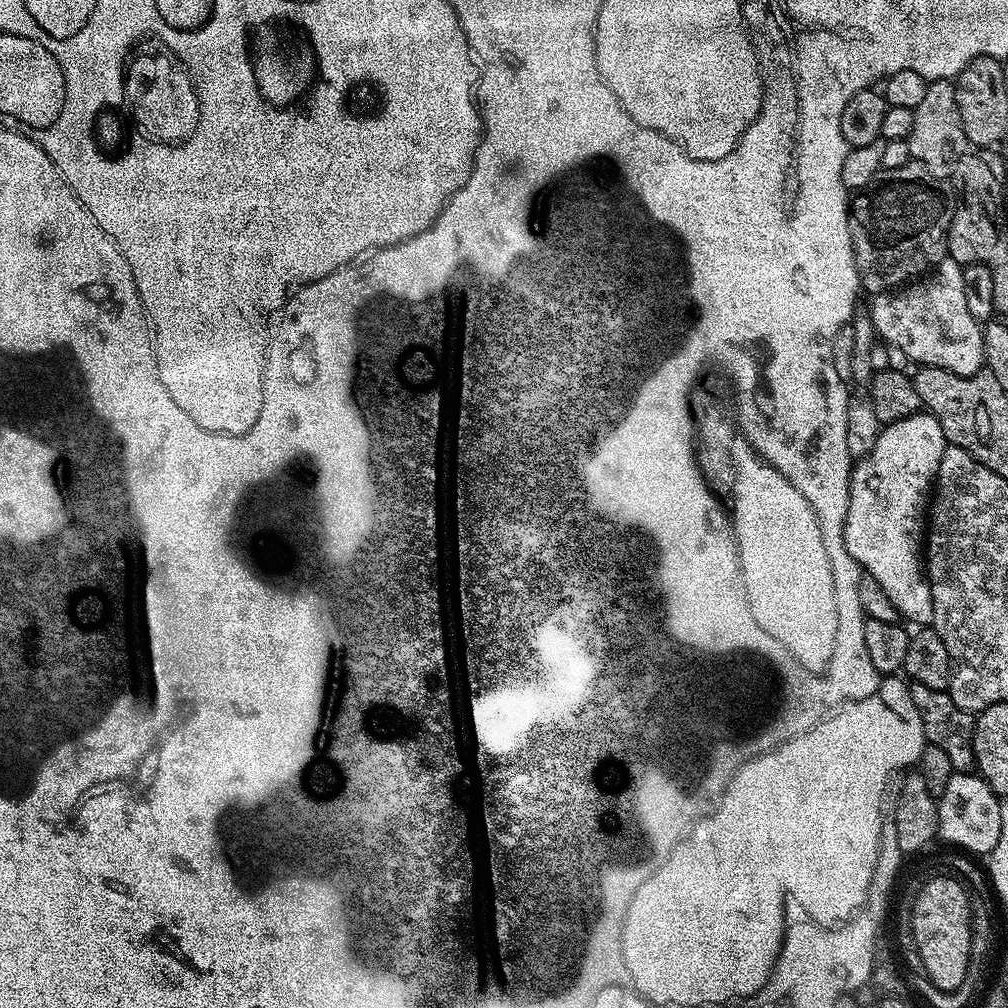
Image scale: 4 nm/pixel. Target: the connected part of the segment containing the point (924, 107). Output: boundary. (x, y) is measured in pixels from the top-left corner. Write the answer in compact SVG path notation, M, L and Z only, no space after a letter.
M934 80L929 83L922 102L912 109L914 114L914 130L908 135L908 149L912 160L926 166L930 174L951 177L952 167L969 151L970 145L966 138L966 130L962 122L962 114L958 114L958 98L956 86L952 80Z

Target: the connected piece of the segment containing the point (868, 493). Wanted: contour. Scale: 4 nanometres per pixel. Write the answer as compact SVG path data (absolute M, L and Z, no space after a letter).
M921 410L915 412L910 418L902 418L898 422L893 424L885 424L880 429L880 434L877 438L877 444L869 452L868 456L861 459L859 463L855 465L852 469L852 481L850 482L849 490L849 510L845 516L845 526L844 526L844 540L845 547L849 551L853 559L856 560L857 565L861 569L868 571L870 575L876 579L876 584L881 588L882 591L888 595L888 600L909 620L912 624L924 624L920 626L931 625L932 615L934 614L934 602L932 601L932 586L928 582L928 574L926 571L925 561L922 559L922 549L926 544L926 524L920 521L920 515L925 515L926 505L930 500L930 493L934 488L934 481L936 478L936 472L940 469L940 463L944 457L944 449L949 447L948 440L944 436L944 431L942 426L938 422L938 418L933 416L931 412L927 410Z

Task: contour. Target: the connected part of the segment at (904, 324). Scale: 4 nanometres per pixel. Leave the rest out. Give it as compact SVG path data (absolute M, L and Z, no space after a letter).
M946 258L931 274L907 286L875 293L871 297L870 319L877 337L902 350L920 366L945 368L959 376L973 376L981 371L986 364L984 334L981 321L973 318L966 306L963 273L957 260Z

